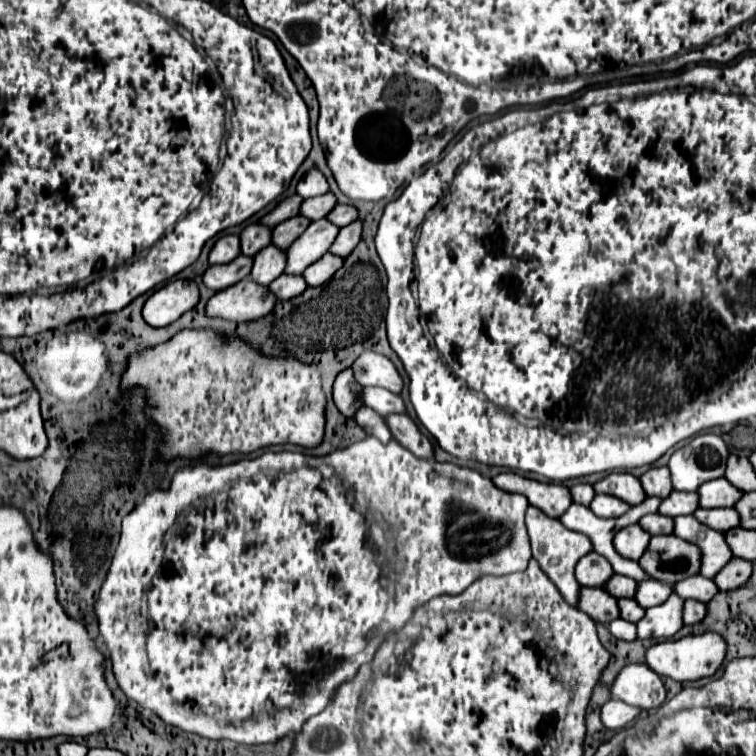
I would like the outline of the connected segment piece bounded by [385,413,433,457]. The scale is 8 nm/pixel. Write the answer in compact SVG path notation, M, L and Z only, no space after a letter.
M391 413L385 415L385 423L391 429L391 435L411 453L417 457L433 457L433 447L427 437L419 431L419 427L413 423L413 419L405 413Z

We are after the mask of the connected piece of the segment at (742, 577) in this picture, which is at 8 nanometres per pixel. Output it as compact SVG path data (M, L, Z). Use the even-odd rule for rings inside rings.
M731 559L715 577L715 585L719 587L719 591L729 591L729 589L737 589L739 585L743 585L743 581L747 581L747 577L751 577L751 561L743 561L743 559Z

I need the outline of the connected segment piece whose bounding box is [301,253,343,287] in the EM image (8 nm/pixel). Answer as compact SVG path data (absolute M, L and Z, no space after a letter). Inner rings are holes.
M325 253L319 261L315 261L313 265L309 265L301 275L305 279L305 283L309 287L319 287L323 285L327 279L333 277L333 273L343 265L343 259L331 255L331 253Z

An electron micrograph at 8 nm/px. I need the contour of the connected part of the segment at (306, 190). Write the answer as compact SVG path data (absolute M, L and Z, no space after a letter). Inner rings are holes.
M311 169L297 185L297 193L303 197L303 199L311 199L311 197L319 197L323 193L329 191L329 185L327 185L327 179L321 171L317 169Z

